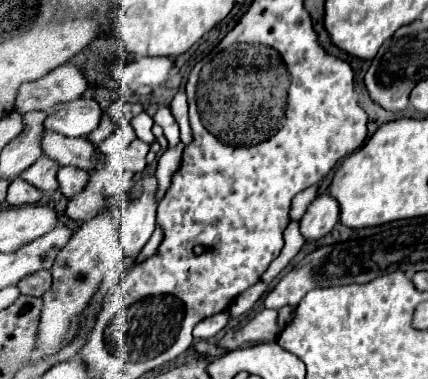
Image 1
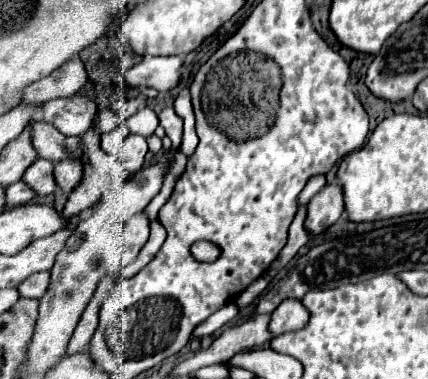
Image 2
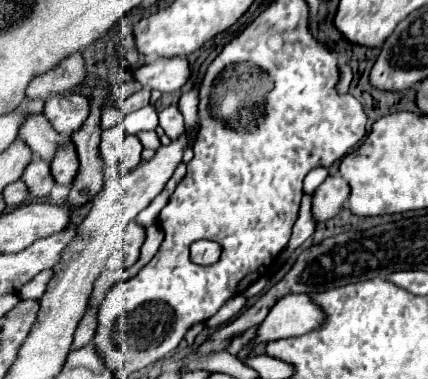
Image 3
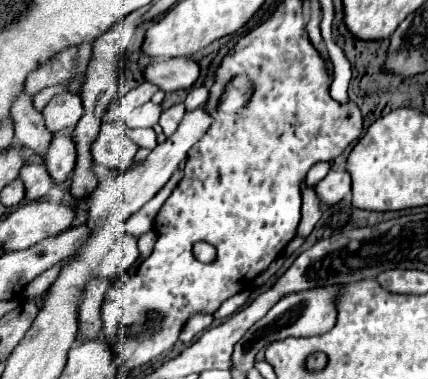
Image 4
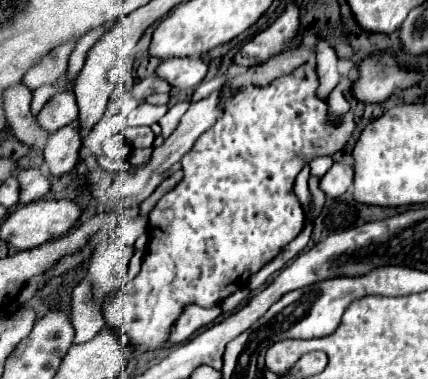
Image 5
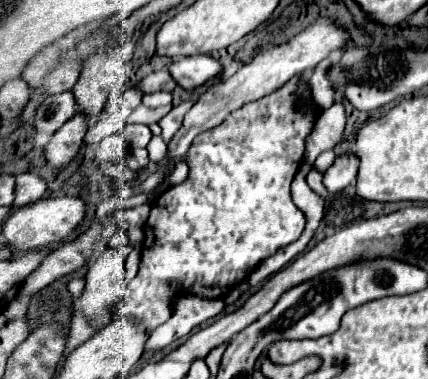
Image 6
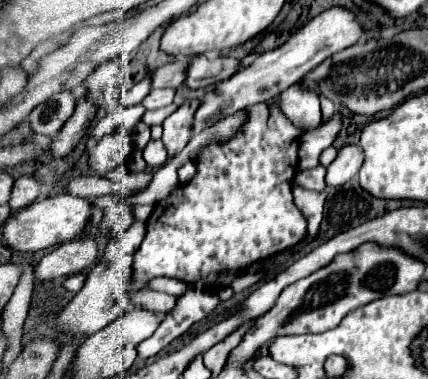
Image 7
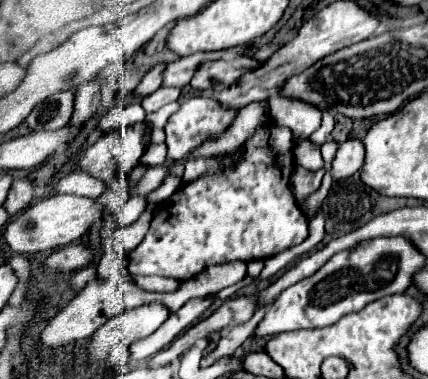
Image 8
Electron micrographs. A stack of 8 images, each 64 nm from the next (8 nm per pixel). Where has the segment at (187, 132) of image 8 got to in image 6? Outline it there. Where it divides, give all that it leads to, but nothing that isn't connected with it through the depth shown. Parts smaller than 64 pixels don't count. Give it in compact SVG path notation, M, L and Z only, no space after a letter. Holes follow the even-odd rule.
M190 100L174 106L172 112L166 114L166 116L158 122L160 128L162 128L162 140L164 140L166 144L170 144L170 140L174 138L174 134L182 128L182 120L184 120L184 114L188 112L188 108L190 108Z

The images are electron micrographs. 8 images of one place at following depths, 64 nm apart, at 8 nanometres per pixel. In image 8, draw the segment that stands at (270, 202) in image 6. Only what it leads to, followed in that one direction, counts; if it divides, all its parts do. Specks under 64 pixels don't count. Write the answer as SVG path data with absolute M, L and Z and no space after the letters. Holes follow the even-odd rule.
M268 122L248 144L244 144L244 150L236 156L240 160L238 166L228 168L222 174L200 176L198 180L184 186L178 194L172 194L168 200L158 204L150 232L128 256L130 274L158 274L176 280L188 280L212 264L222 264L230 260L264 260L306 240L308 218L298 208L288 180L282 176L280 170L294 168L294 142L288 128L278 128L276 124Z

